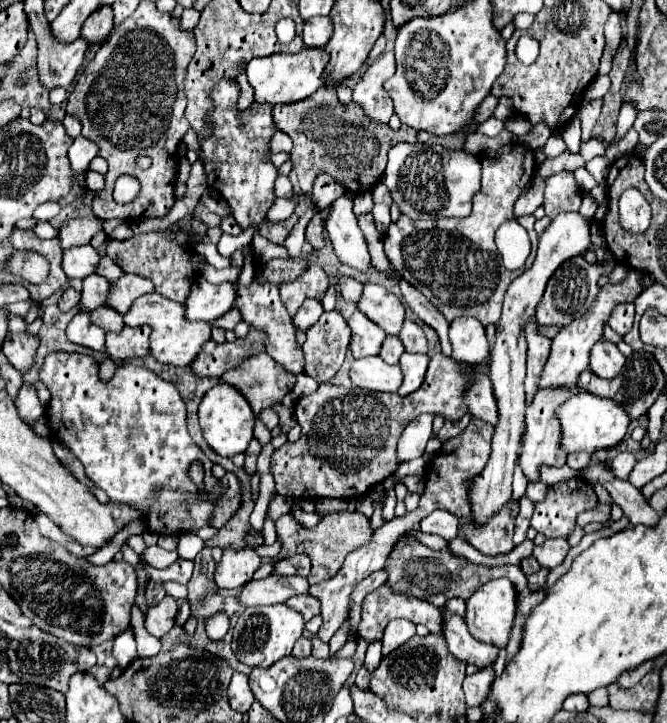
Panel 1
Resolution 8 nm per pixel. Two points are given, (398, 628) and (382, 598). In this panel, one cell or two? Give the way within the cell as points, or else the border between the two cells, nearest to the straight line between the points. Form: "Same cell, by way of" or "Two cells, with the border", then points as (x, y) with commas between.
Two cells, with the border (381, 640), (383, 638), (384, 630), (391, 620), (405, 618), (409, 621), (414, 622), (414, 624), (417, 624)

